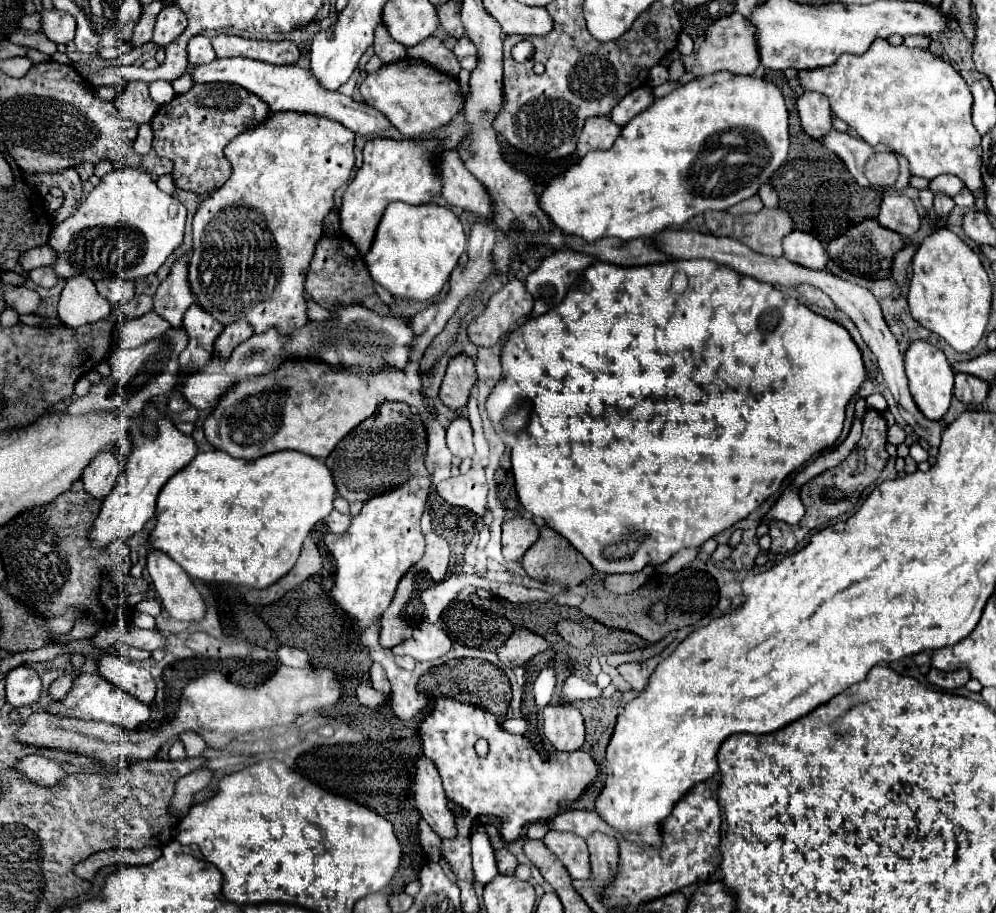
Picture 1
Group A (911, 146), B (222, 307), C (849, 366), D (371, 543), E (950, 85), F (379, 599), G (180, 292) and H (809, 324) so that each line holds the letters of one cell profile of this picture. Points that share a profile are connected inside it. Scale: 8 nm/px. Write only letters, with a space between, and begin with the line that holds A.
A E
B
C H
D F
G

